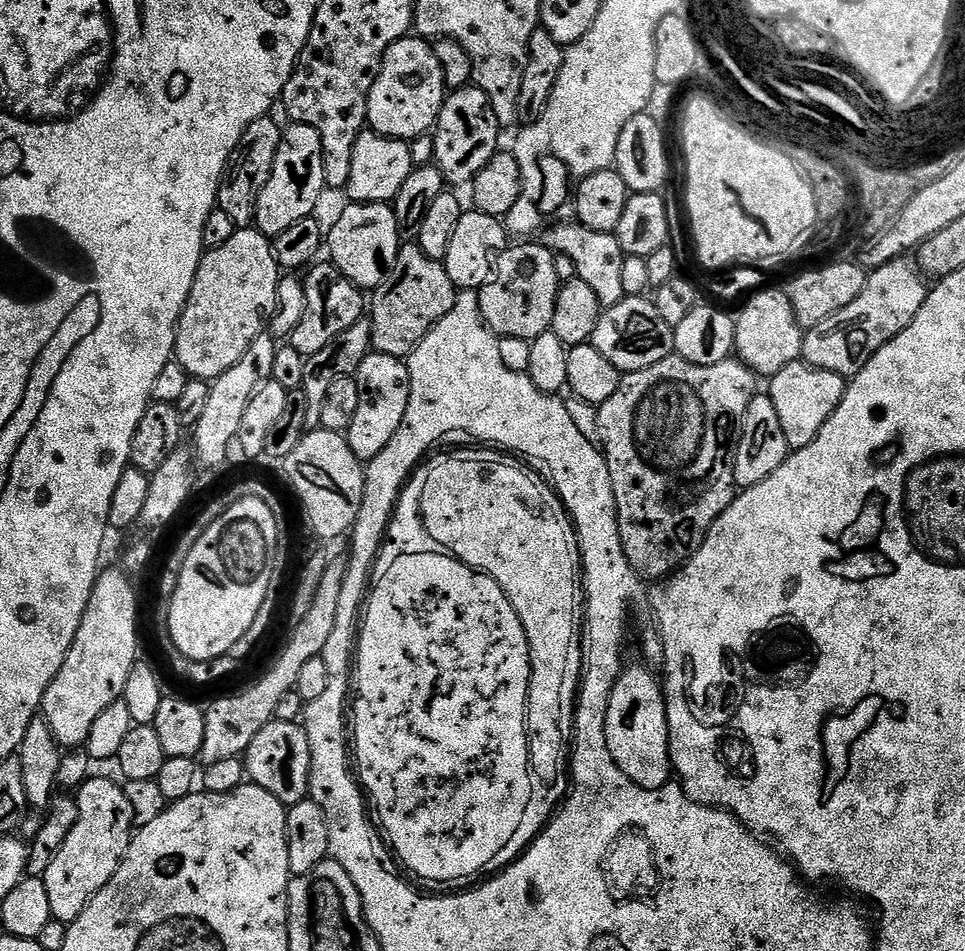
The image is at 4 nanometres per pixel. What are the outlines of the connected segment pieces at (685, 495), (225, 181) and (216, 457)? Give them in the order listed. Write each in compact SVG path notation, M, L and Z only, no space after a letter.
M673 354L654 362L654 366L646 366L646 370L621 375L618 390L595 409L595 435L614 486L622 550L641 581L659 582L684 567L702 546L712 523L736 499L736 446L740 443L740 423L746 406L758 392L756 383L756 373L738 358L714 366L698 366Z
M271 115L258 118L246 126L238 146L228 159L228 165L220 177L216 203L236 224L237 228L250 228L256 222L256 203L262 186L270 178L270 170L274 170L274 154L278 154L281 129L272 120Z
M261 331L259 336L250 342L250 350L226 370L217 380L211 381L210 398L206 398L206 410L202 418L198 418L194 435L196 435L196 448L194 447L194 460L197 465L205 464L208 468L216 468L228 456L228 447L237 443L238 426L242 426L242 414L246 414L246 406L250 406L250 398L262 382L271 380L274 370L274 354L278 341L272 337L271 331Z

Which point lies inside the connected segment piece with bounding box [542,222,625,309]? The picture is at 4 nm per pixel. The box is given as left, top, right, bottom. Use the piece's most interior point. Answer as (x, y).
(597, 258)

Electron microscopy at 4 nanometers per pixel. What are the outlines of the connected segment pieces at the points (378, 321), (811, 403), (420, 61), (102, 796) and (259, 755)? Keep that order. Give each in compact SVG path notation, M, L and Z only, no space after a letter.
M401 243L400 253L388 276L370 296L372 351L407 357L442 317L450 314L458 289L450 282L443 263L430 258L419 243Z
M797 362L778 370L778 374L771 377L767 395L772 397L774 410L778 410L778 422L782 422L782 431L786 434L789 449L805 448L818 438L822 426L838 410L844 397L846 387L845 377L830 374L830 370L818 370L814 366Z
M405 38L394 42L386 50L384 60L380 63L380 72L376 75L376 81L368 95L367 123L367 127L380 136L393 136L396 140L409 142L429 135L435 129L446 95L442 66L438 66L438 58L434 54L432 44L424 38L412 39Z
M89 778L80 785L75 801L78 822L74 822L74 830L70 830L66 842L62 842L62 850L58 850L42 877L46 895L50 897L52 918L66 925L73 924L110 878L114 878L134 835L130 802L126 802L126 794L119 783Z
M273 718L258 734L254 734L254 742L250 742L243 757L247 779L262 790L274 794L286 806L302 802L308 795L312 755L310 742L306 738L303 727L299 723L291 724Z

